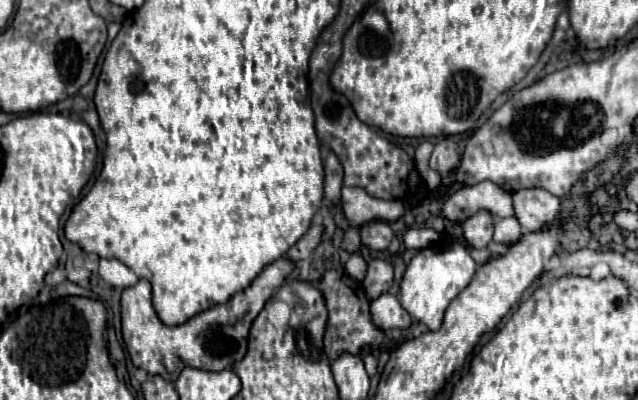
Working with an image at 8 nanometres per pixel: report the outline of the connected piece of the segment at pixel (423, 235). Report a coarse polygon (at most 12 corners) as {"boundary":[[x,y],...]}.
{"boundary":[[409,228],[407,248],[425,248],[441,238],[431,228]]}

